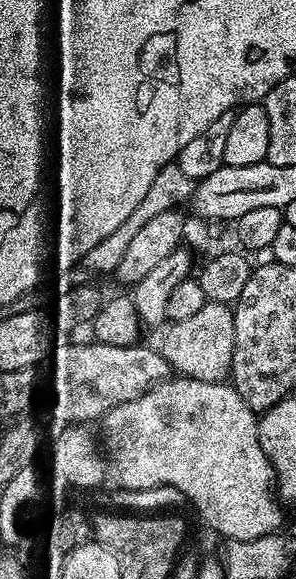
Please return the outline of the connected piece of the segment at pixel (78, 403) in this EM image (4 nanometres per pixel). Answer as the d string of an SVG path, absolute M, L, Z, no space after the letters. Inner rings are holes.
M60 343L51 348L52 376L48 379L48 395L52 398L52 415L60 425L88 425L91 419L103 420L112 407L134 401L157 383L169 378L168 362L155 346Z

